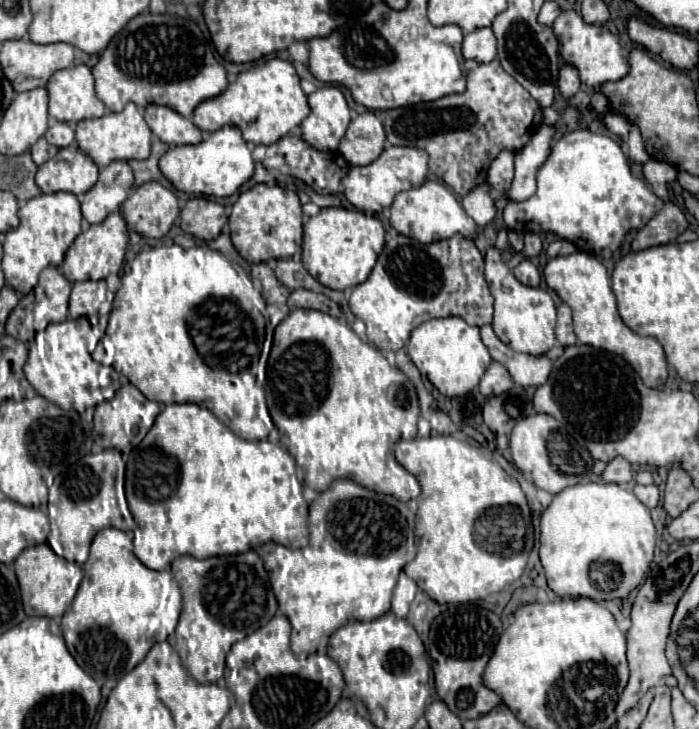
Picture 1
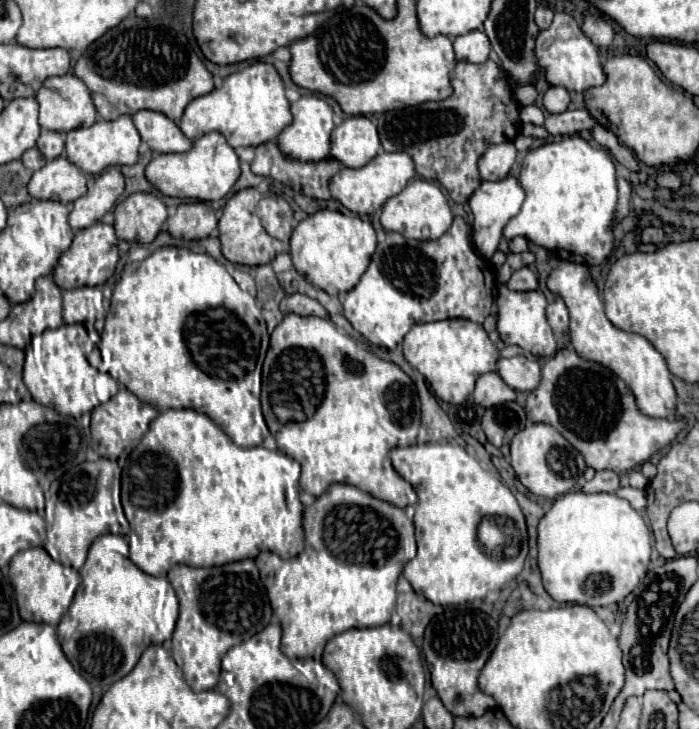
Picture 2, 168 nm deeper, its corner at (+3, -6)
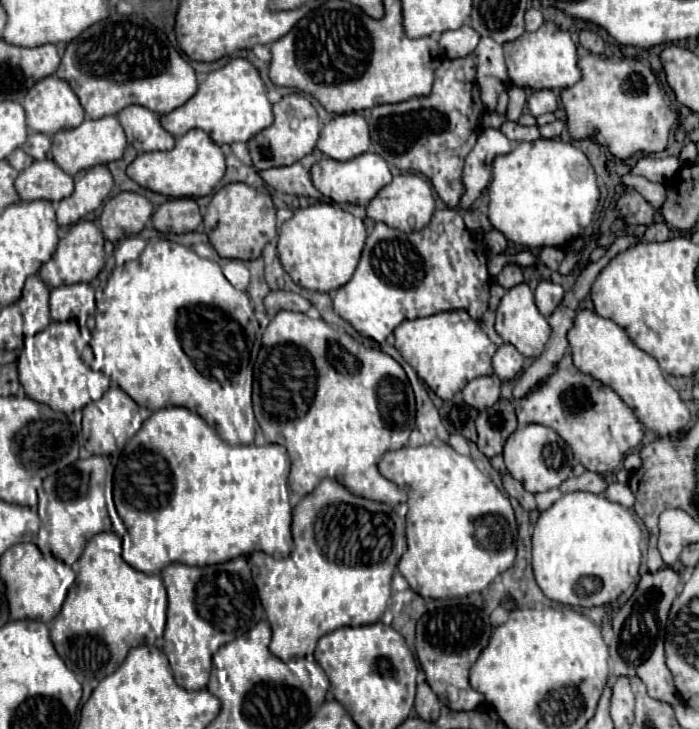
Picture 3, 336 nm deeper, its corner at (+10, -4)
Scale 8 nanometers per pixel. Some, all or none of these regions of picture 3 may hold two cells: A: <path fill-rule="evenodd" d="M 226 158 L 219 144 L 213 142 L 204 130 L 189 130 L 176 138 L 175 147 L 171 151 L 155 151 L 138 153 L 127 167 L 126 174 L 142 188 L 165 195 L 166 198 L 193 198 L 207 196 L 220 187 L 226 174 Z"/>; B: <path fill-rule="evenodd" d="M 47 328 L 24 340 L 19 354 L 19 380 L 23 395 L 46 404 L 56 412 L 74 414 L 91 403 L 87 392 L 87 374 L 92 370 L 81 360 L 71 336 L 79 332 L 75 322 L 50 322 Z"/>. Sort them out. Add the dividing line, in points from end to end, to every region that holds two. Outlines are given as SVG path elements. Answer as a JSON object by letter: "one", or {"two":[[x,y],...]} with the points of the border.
{"A":"one","B":"one"}

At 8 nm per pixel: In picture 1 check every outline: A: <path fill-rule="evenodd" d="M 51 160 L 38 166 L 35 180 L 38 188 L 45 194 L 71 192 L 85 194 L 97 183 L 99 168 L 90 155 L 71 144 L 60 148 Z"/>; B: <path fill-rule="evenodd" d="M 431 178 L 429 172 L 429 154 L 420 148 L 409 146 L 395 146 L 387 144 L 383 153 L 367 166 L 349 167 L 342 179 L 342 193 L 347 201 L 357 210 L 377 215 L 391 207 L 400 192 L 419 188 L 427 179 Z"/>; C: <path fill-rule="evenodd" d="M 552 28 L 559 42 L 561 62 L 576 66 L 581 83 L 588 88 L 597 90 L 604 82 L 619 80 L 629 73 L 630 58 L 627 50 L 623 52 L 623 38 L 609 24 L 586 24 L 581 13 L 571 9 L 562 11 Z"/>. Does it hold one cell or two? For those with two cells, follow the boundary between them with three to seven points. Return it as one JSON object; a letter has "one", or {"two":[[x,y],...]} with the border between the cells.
{"A":"one","B":"one","C":"one"}

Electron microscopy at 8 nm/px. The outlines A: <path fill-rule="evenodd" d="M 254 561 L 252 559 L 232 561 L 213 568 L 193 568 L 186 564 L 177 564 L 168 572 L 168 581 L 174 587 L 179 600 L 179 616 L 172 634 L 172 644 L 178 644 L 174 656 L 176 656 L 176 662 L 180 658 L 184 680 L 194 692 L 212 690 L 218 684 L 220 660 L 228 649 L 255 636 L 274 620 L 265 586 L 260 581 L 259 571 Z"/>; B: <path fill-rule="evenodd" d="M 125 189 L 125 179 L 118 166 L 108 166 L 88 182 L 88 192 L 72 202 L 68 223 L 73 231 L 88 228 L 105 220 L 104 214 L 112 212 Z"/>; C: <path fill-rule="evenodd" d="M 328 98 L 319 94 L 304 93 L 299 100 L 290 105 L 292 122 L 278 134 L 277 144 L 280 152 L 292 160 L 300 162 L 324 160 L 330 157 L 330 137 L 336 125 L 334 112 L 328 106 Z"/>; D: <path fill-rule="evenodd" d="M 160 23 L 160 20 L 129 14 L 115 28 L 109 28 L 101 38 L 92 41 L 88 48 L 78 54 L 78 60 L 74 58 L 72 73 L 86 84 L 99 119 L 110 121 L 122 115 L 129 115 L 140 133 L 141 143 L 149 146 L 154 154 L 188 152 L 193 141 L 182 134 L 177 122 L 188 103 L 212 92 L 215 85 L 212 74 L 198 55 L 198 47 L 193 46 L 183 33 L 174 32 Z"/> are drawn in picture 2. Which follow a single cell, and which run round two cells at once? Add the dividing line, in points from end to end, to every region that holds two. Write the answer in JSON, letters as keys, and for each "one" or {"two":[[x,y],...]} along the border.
{"A":"one","B":"one","C":"one","D":{"two":[[130,116],[139,109],[151,109],[160,111],[176,123]]}}

